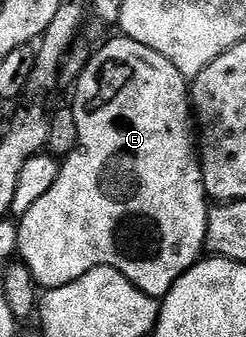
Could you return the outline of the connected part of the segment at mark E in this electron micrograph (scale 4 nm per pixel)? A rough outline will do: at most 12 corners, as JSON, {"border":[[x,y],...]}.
{"border":[[127,37],[19,216],[53,291],[113,267],[160,301],[201,258],[190,83]]}

